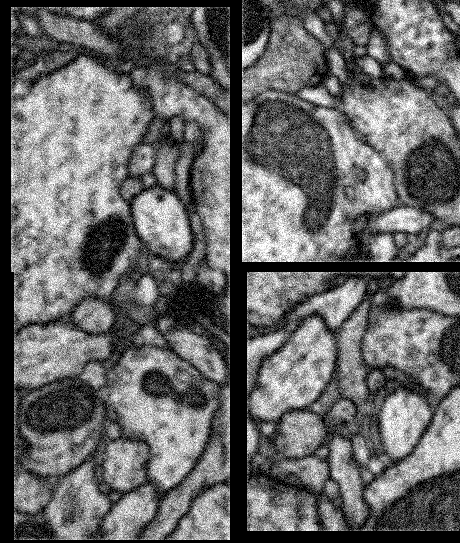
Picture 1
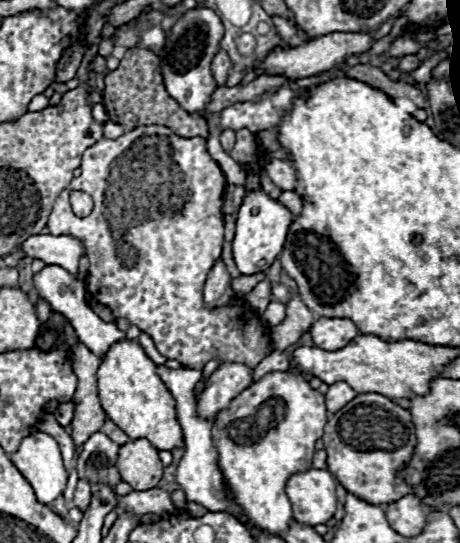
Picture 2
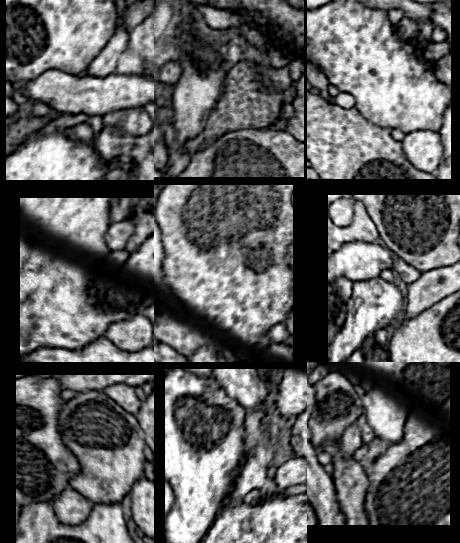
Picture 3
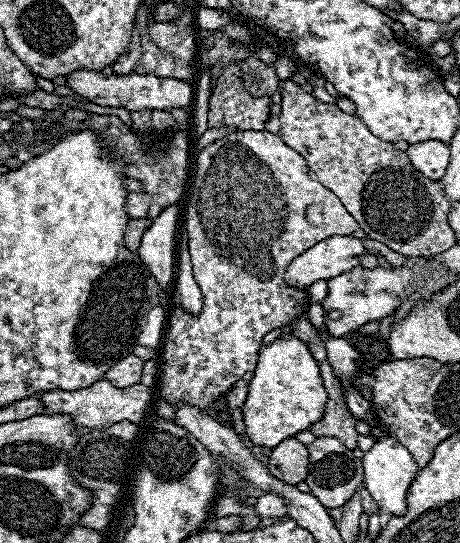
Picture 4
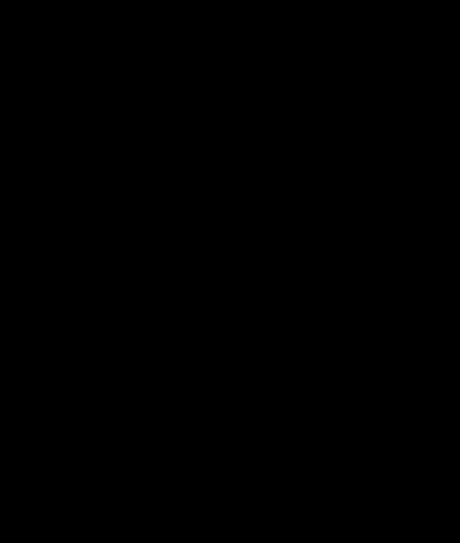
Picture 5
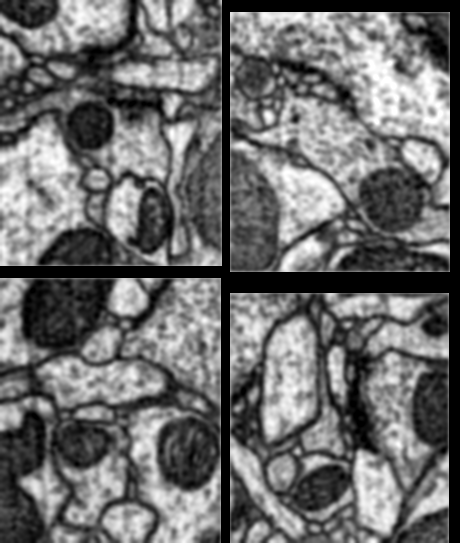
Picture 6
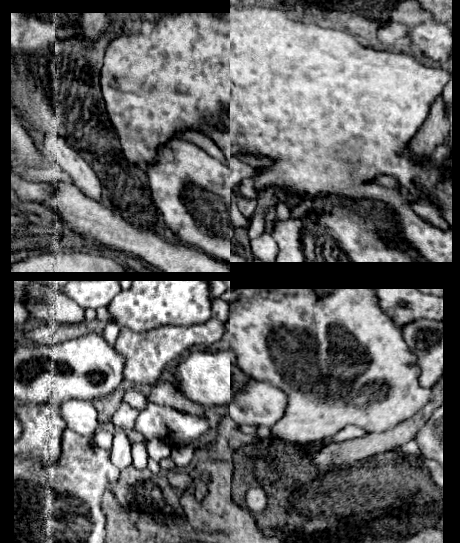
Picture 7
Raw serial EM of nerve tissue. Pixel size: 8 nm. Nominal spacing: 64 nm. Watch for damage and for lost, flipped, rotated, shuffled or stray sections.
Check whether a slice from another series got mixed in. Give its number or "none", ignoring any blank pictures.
7

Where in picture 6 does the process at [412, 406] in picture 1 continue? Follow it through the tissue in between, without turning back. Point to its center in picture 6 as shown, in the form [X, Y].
[379, 508]

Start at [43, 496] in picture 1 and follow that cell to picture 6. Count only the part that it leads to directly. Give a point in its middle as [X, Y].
[63, 539]

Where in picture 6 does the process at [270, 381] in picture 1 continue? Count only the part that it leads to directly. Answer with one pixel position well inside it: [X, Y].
[289, 396]

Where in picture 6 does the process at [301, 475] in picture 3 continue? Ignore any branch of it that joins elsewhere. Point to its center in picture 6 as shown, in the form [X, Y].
[258, 533]

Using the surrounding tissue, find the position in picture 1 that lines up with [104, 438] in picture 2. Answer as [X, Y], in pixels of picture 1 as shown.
[333, 405]

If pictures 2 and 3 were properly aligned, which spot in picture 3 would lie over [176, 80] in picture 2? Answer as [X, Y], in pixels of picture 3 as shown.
[214, 90]

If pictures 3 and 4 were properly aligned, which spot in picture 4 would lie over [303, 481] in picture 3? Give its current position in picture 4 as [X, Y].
[291, 510]

